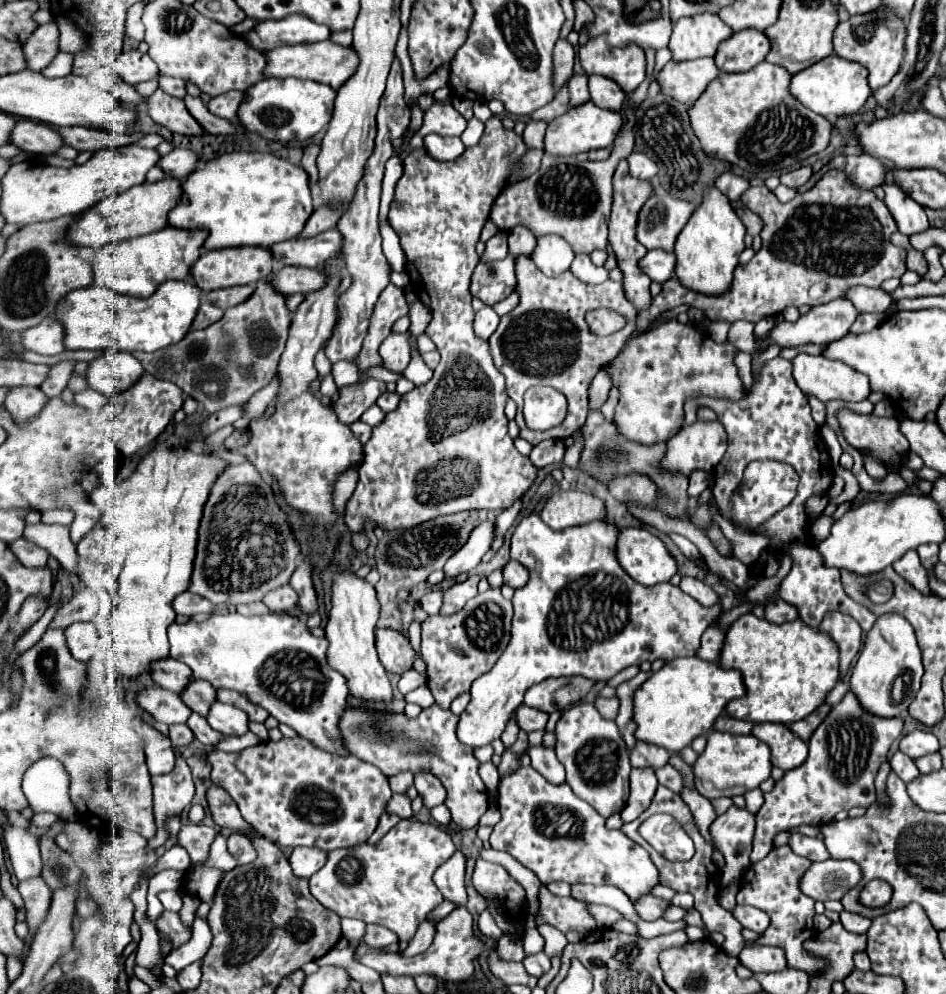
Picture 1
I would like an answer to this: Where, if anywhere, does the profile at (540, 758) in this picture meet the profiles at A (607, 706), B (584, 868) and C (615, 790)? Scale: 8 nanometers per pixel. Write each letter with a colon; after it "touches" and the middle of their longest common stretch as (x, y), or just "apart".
A: apart
B: touches (544, 777)
C: touches (561, 763)

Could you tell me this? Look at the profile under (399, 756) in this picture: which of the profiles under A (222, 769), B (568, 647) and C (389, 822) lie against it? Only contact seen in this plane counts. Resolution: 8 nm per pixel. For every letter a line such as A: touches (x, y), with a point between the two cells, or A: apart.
A: touches (370, 764)
B: touches (458, 737)
C: apart

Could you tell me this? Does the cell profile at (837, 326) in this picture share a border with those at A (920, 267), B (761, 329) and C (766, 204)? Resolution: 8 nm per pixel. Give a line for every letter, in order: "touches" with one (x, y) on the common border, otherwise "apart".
A: apart
B: touches (768, 334)
C: touches (828, 301)

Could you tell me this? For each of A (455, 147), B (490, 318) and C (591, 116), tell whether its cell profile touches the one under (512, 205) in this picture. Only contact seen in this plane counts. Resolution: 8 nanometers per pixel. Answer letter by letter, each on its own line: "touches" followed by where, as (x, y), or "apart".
A: apart
B: apart
C: touches (559, 155)

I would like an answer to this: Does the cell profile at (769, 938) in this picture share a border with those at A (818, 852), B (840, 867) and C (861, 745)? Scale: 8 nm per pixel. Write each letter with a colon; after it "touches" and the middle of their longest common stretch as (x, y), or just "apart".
A: touches (798, 854)
B: touches (801, 888)
C: touches (764, 857)

